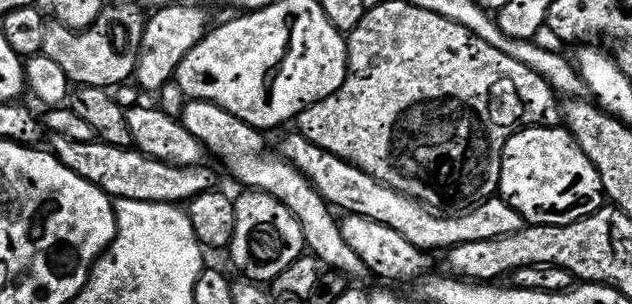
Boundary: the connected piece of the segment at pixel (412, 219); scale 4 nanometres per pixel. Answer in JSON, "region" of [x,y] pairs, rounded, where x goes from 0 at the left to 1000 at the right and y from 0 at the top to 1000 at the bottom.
{"region":[[[475,434],[462,438],[446,461],[443,516],[459,533],[481,586],[487,586],[514,664],[535,694],[546,691],[540,697],[547,707],[574,711],[612,750],[625,750],[625,763],[631,763],[638,789],[650,789],[650,803],[657,803],[657,816],[665,822],[707,829],[726,803],[747,803],[750,789],[783,789],[813,770],[829,757],[834,740],[831,720],[821,711],[821,697],[815,697],[815,684],[804,678],[790,645],[771,651],[758,674],[715,711],[687,697],[668,664],[606,609],[566,546],[557,546],[536,513],[492,474],[492,461],[486,461]]]}

